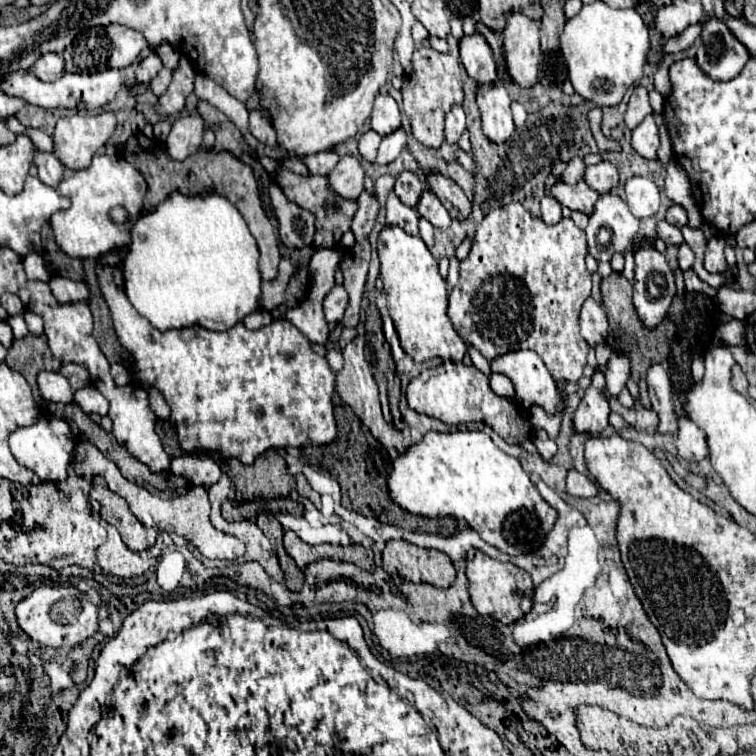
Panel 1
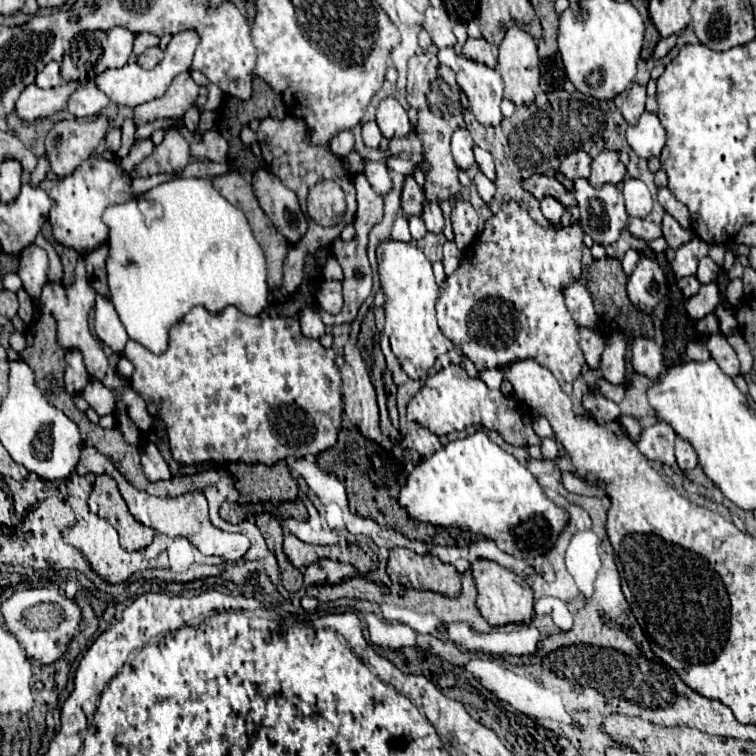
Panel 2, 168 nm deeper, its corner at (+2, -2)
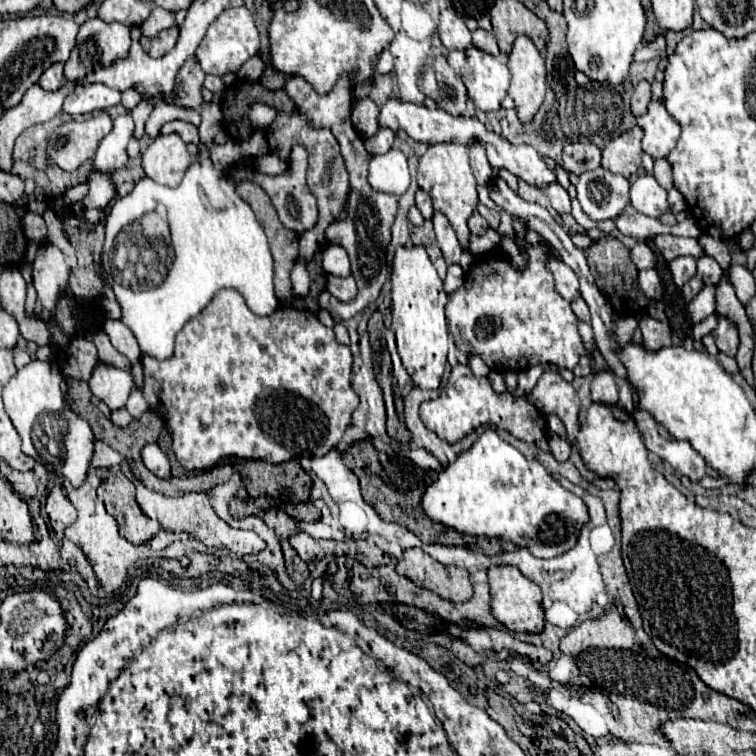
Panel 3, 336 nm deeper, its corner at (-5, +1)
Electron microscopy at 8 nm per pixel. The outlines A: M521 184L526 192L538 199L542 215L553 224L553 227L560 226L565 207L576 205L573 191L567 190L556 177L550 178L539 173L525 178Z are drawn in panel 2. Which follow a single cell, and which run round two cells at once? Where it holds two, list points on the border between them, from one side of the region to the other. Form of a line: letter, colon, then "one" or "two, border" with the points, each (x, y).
A: two, border (538, 200), (546, 195), (551, 195), (564, 207)

